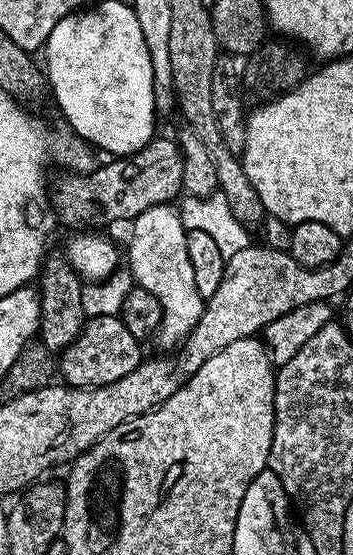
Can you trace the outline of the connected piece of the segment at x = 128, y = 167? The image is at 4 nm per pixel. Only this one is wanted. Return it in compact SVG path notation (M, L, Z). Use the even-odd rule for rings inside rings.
M155 137L150 141L146 147L139 149L131 157L113 157L108 160L110 163L106 167L98 166L96 169L87 171L84 173L69 173L66 174L66 179L61 179L57 184L52 184L49 187L49 205L53 208L53 213L58 224L61 223L65 227L77 227L73 229L97 229L100 223L125 223L135 220L139 217L139 213L147 213L147 209L151 209L155 205L163 205L164 203L172 204L173 198L176 195L182 194L181 186L183 185L183 153L181 152L180 142L176 138L173 139L161 139L161 137Z

